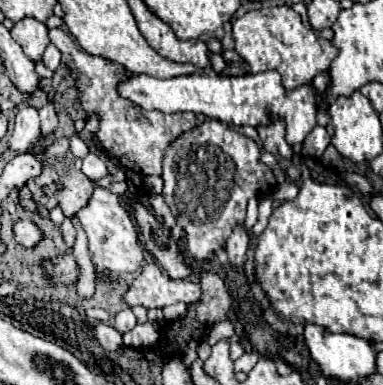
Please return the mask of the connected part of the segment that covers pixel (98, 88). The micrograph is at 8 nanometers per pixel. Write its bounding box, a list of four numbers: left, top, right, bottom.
[50,28,196,174]

